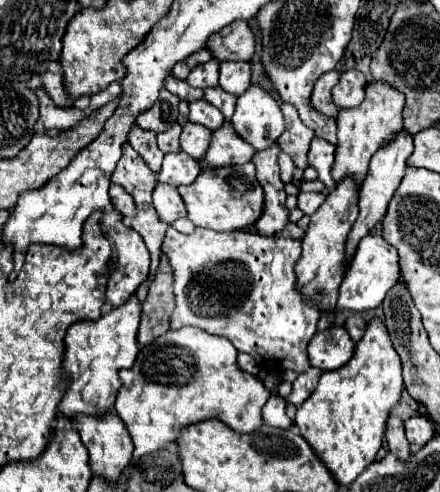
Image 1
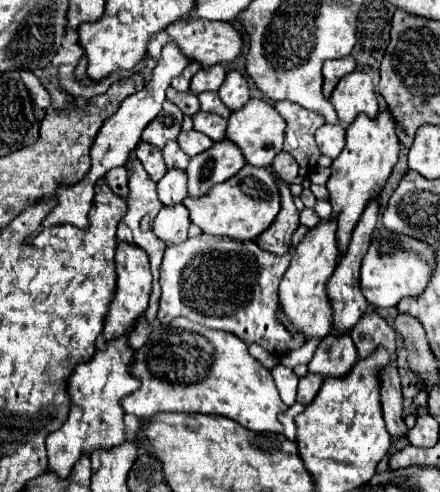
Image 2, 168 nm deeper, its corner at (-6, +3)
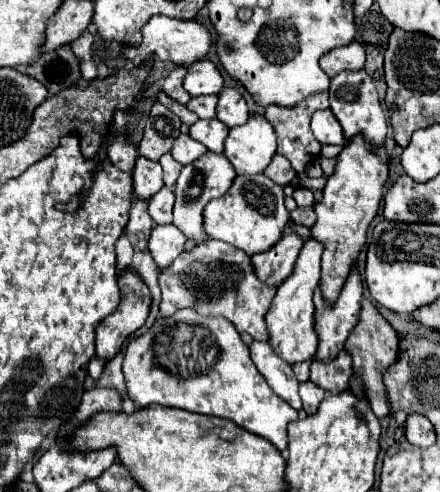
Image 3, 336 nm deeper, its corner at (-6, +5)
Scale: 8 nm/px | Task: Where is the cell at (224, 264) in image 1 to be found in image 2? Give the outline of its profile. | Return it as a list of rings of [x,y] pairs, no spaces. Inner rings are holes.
[[[198,235],[188,237],[184,243],[166,247],[162,269],[160,269],[160,309],[158,309],[158,321],[162,325],[168,325],[176,317],[186,317],[194,323],[202,323],[208,329],[222,329],[236,337],[240,337],[246,345],[260,345],[274,357],[282,357],[290,351],[296,351],[304,345],[302,335],[294,335],[278,321],[278,285],[284,277],[284,271],[288,269],[288,263],[292,261],[292,249],[284,255],[272,255],[270,251],[264,251],[258,247],[256,241],[236,241],[228,237],[216,237],[216,235]]]

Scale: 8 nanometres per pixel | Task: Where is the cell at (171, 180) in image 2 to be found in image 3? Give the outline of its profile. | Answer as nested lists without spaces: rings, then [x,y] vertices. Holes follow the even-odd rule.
[[[162,187],[148,203],[148,213],[156,225],[172,223],[172,205],[174,205],[174,191]]]

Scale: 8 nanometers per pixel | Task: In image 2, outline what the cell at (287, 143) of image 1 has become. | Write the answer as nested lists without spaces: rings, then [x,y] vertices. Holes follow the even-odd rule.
[[[276,101],[274,109],[286,119],[286,139],[284,151],[288,151],[300,167],[316,167],[320,151],[314,141],[314,133],[324,119],[318,113],[312,113],[292,101]]]

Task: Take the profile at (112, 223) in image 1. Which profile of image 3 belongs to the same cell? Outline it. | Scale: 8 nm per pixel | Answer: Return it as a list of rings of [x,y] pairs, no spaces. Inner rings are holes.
[[[126,269],[120,277],[118,277],[118,287],[120,287],[120,295],[122,295],[122,301],[118,305],[118,309],[104,317],[100,321],[100,325],[96,327],[96,357],[98,359],[104,359],[104,361],[110,361],[122,347],[122,343],[136,331],[144,325],[146,317],[148,317],[148,309],[150,309],[150,293],[144,285],[144,281],[140,281],[140,277],[136,277],[134,271]]]

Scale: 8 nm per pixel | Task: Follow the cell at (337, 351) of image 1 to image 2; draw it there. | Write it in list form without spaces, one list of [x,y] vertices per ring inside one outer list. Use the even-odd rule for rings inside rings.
[[[348,333],[344,335],[326,335],[312,361],[308,363],[310,373],[320,373],[322,377],[342,377],[358,361],[358,351]]]

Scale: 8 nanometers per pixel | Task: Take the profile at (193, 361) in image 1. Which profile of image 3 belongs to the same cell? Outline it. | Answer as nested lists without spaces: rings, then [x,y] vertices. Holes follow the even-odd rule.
[[[194,309],[158,317],[150,331],[132,339],[124,353],[124,377],[136,409],[158,403],[228,419],[268,439],[280,453],[286,451],[288,423],[298,419],[298,413],[258,373],[236,327],[224,317],[204,317]]]

